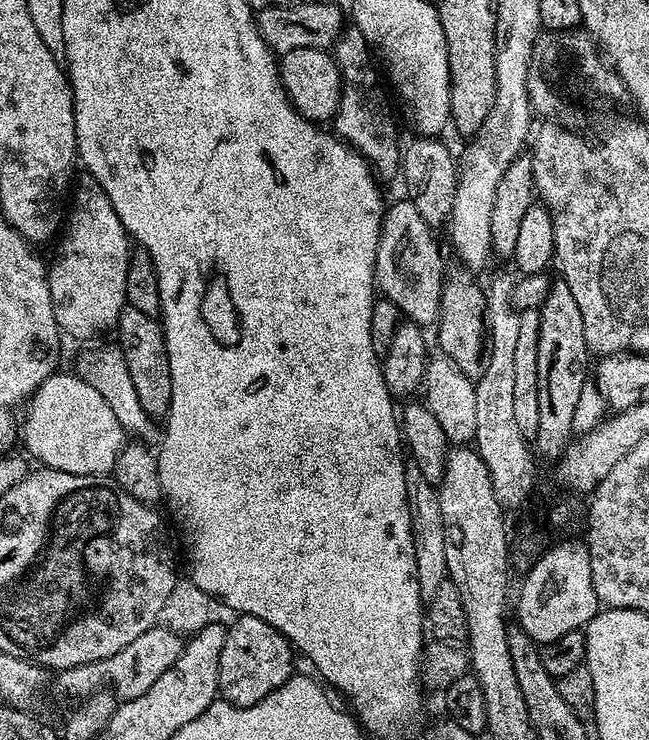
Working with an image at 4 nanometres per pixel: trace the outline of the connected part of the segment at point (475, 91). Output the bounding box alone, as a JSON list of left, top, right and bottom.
[441,8,496,134]

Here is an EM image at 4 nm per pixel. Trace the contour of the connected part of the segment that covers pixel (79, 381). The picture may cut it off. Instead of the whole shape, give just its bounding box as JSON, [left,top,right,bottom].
[22,370,126,478]

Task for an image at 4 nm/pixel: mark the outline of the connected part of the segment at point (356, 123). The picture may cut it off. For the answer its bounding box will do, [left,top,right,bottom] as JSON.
[334,26,402,177]

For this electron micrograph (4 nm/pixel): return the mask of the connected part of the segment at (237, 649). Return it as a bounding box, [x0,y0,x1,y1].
[218,615,294,708]

